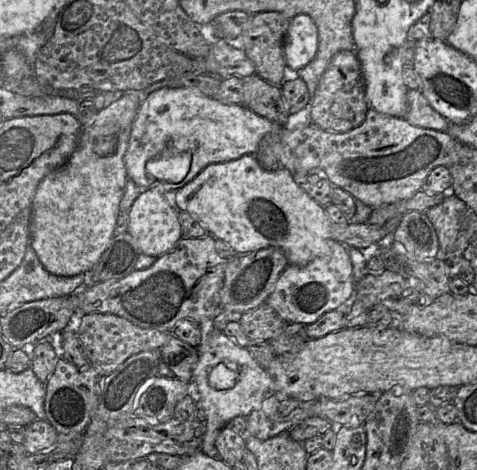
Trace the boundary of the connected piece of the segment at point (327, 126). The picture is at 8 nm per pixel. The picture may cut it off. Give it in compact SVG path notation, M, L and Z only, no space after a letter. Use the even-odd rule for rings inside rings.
M347 50L336 53L321 76L309 104L312 124L325 131L345 133L365 120L369 108L362 69L356 53Z

